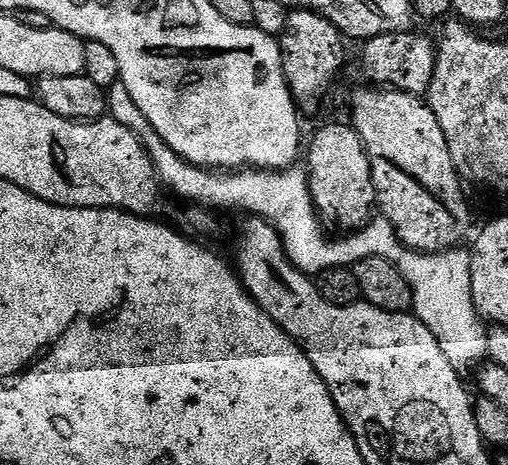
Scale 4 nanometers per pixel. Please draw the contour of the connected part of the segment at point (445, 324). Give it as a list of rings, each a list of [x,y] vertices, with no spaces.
[[[120,83],[107,90],[107,113],[140,137],[149,150],[149,157],[157,168],[157,177],[162,186],[169,188],[170,185],[183,200],[193,201],[189,203],[196,203],[209,211],[234,209],[249,217],[265,218],[281,234],[286,255],[301,273],[316,275],[328,269],[344,269],[357,265],[368,257],[382,257],[395,263],[395,267],[403,271],[403,279],[411,283],[412,312],[435,335],[449,362],[457,370],[466,371],[472,365],[480,366],[488,358],[489,329],[475,307],[471,285],[473,259],[466,250],[464,253],[464,248],[439,253],[418,251],[400,241],[389,220],[380,215],[374,216],[373,220],[365,224],[364,229],[348,235],[334,236],[337,238],[329,241],[330,234],[317,216],[309,175],[304,168],[290,167],[284,171],[270,171],[250,167],[240,171],[214,171],[192,165],[190,161],[184,161],[178,153],[171,151],[171,147],[167,147],[164,139],[149,126],[135,99],[131,99],[131,91],[127,91],[127,87]]]

